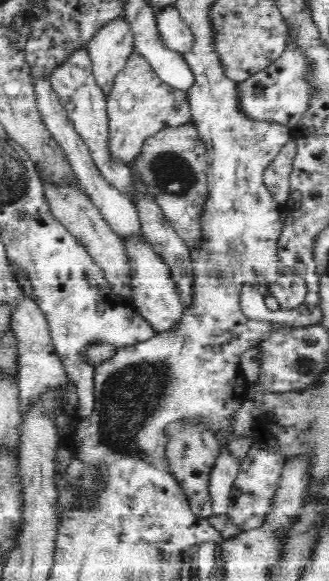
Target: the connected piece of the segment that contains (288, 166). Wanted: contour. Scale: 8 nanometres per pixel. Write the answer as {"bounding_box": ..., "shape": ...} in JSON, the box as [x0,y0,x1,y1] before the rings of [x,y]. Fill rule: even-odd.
{"bounding_box":[263,133,297,205],"shape":[[[290,133],[286,144],[280,149],[276,158],[267,166],[263,179],[267,189],[271,191],[276,203],[283,205],[290,194],[289,178],[292,172],[292,162],[297,152],[297,140]]]}

